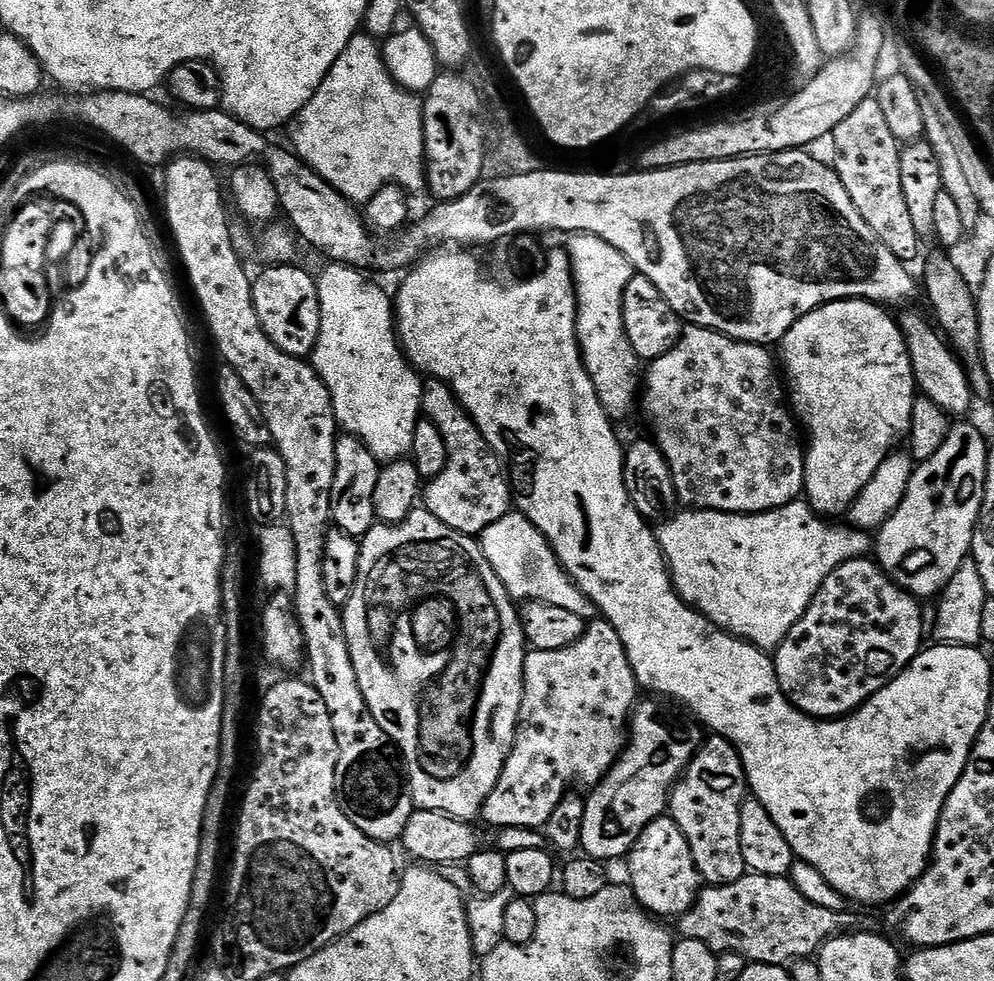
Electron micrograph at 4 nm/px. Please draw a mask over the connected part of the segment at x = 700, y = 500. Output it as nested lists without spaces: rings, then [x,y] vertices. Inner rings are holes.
[[[688,326],[681,331],[674,350],[662,354],[662,358],[651,361],[647,365],[642,376],[642,404],[644,400],[644,412],[652,423],[651,439],[662,450],[666,462],[670,466],[670,474],[674,478],[676,487],[676,499],[685,509],[703,510],[705,512],[769,512],[775,508],[781,508],[791,504],[793,500],[801,499],[804,491],[804,453],[805,441],[798,431],[798,421],[790,407],[789,397],[786,395],[786,384],[782,379],[778,360],[772,356],[763,344],[751,344],[730,338],[721,332],[715,332],[713,328],[697,328]]]

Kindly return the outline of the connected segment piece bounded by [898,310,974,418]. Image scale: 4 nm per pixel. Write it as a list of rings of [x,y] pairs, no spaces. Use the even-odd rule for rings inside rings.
[[[904,310],[901,316],[898,316],[898,323],[904,341],[906,342],[906,350],[910,354],[910,366],[914,370],[914,378],[919,395],[923,399],[930,400],[940,407],[943,412],[948,413],[952,418],[964,418],[968,411],[972,408],[972,400],[974,401],[974,393],[972,391],[972,383],[968,380],[968,369],[962,363],[959,356],[956,355],[951,343],[942,335],[939,327],[927,315],[923,316],[920,312],[908,312],[912,310]]]

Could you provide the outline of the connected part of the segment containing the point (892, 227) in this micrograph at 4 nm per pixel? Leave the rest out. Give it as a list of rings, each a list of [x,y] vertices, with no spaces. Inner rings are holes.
[[[875,97],[865,99],[844,122],[840,122],[830,140],[834,142],[832,167],[854,206],[858,206],[858,214],[866,218],[866,226],[882,238],[894,258],[912,262],[920,252],[922,238],[914,230],[910,209],[906,207],[906,198],[902,195],[901,145],[890,133],[890,126]]]

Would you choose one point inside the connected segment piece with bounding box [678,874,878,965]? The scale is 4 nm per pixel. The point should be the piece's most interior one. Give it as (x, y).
(766, 919)

